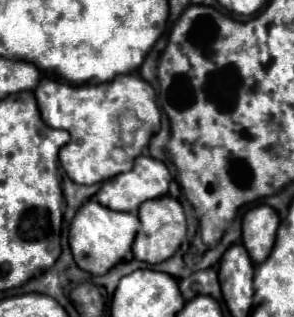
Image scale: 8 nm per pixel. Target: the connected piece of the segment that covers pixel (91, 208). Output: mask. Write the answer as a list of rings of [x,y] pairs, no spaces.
[[[89,199],[87,203],[81,205],[81,209],[77,211],[69,227],[69,245],[73,251],[75,263],[93,275],[105,275],[111,267],[115,267],[117,263],[129,257],[137,229],[139,229],[137,213],[111,211],[99,205],[95,199]]]

